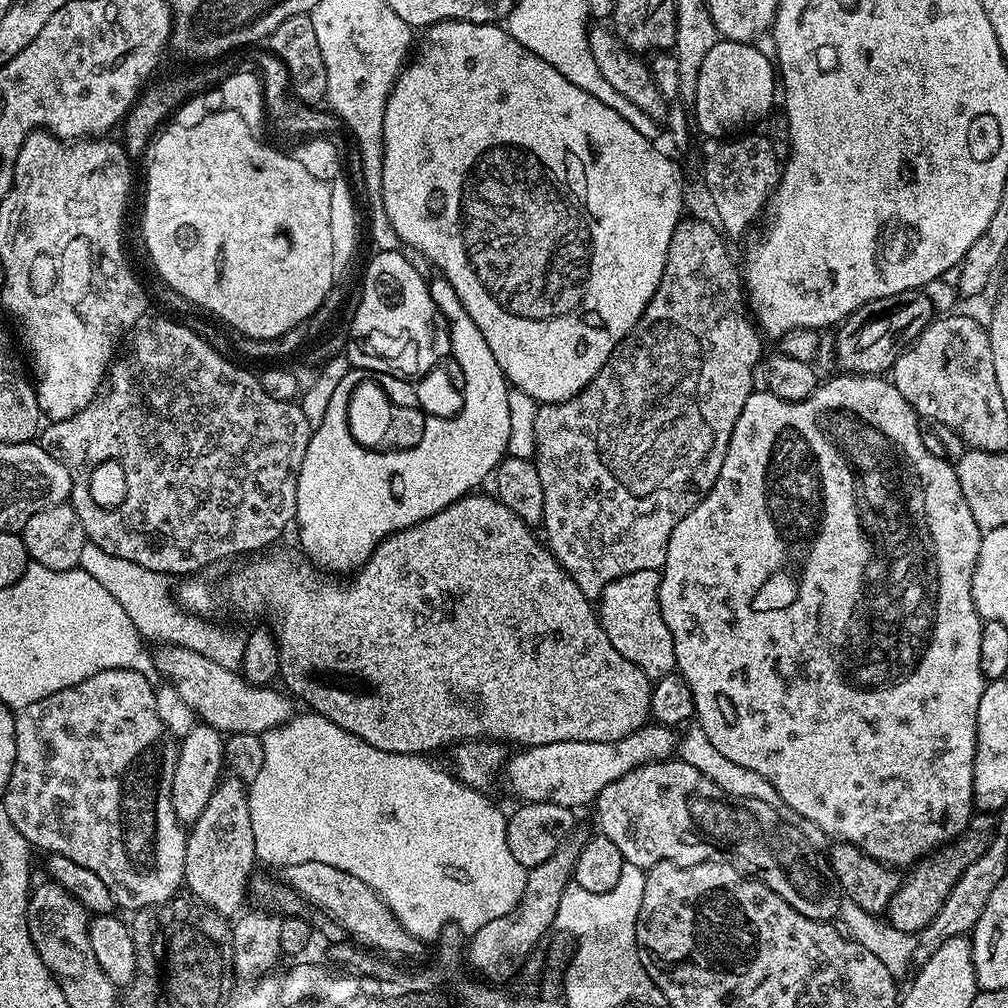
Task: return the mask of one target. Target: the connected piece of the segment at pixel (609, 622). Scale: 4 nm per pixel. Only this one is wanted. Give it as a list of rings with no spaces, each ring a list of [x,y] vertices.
[[[634,570],[634,574],[626,574],[606,586],[606,590],[598,597],[598,615],[600,625],[606,630],[606,638],[610,638],[610,646],[622,654],[634,666],[638,666],[647,674],[649,680],[655,682],[663,676],[671,676],[676,672],[676,655],[674,654],[674,638],[670,638],[670,630],[662,618],[660,609],[660,572],[657,570]]]

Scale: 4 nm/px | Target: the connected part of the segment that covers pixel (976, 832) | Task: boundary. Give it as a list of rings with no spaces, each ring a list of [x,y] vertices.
[[[977,813],[968,823],[967,830],[956,836],[951,843],[937,849],[914,864],[901,881],[900,888],[888,903],[887,923],[903,933],[918,934],[937,916],[942,903],[949,896],[954,884],[965,872],[967,866],[976,862],[989,848],[995,836],[995,817],[991,813]]]

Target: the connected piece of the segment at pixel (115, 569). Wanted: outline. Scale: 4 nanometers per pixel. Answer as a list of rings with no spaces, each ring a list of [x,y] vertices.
[[[89,540],[84,543],[80,565],[121,603],[122,610],[126,611],[126,616],[134,623],[136,632],[143,639],[180,645],[202,654],[212,662],[220,663],[220,660],[216,660],[216,632],[224,631],[226,626],[195,613],[185,612],[175,598],[173,585],[172,588],[170,586],[171,577],[163,572],[148,570],[126,558],[107,554]]]

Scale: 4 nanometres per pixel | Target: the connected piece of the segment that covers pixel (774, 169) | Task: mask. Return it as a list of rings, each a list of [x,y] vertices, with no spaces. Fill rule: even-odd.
[[[752,134],[703,141],[704,184],[716,211],[715,219],[729,237],[742,235],[759,216],[761,219],[782,175],[782,160],[776,157],[775,146],[764,136],[748,135]]]

